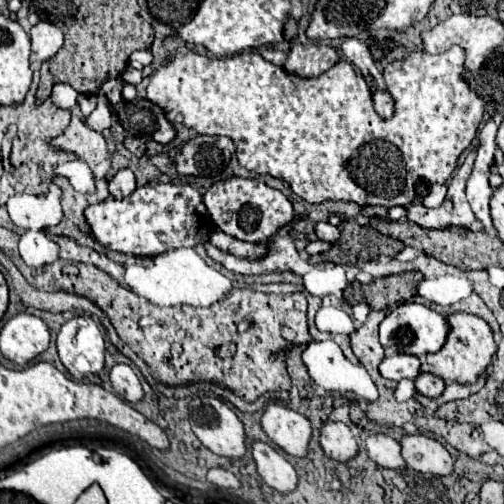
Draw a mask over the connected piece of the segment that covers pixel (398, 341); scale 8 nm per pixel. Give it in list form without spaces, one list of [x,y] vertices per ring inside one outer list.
[[[402,303],[380,323],[380,343],[392,353],[422,357],[440,351],[440,347],[444,347],[444,339],[448,339],[448,319],[426,305]]]

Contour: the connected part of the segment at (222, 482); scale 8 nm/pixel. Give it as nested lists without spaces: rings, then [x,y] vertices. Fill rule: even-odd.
[[[220,467],[208,471],[208,481],[218,485],[218,487],[226,487],[226,489],[238,489],[238,487],[242,487],[240,479],[234,473],[230,473],[226,469],[220,469]]]

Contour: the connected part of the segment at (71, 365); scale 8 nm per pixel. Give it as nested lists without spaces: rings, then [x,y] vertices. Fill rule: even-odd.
[[[88,315],[68,319],[56,337],[58,355],[72,377],[82,379],[90,373],[100,373],[106,351],[104,337]]]

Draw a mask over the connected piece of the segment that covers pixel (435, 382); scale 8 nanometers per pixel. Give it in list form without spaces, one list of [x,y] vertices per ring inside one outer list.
[[[420,373],[418,379],[414,381],[414,385],[416,385],[418,393],[422,393],[426,397],[440,397],[444,393],[444,389],[446,389],[446,385],[444,385],[444,381],[440,377],[428,375],[428,373]]]

